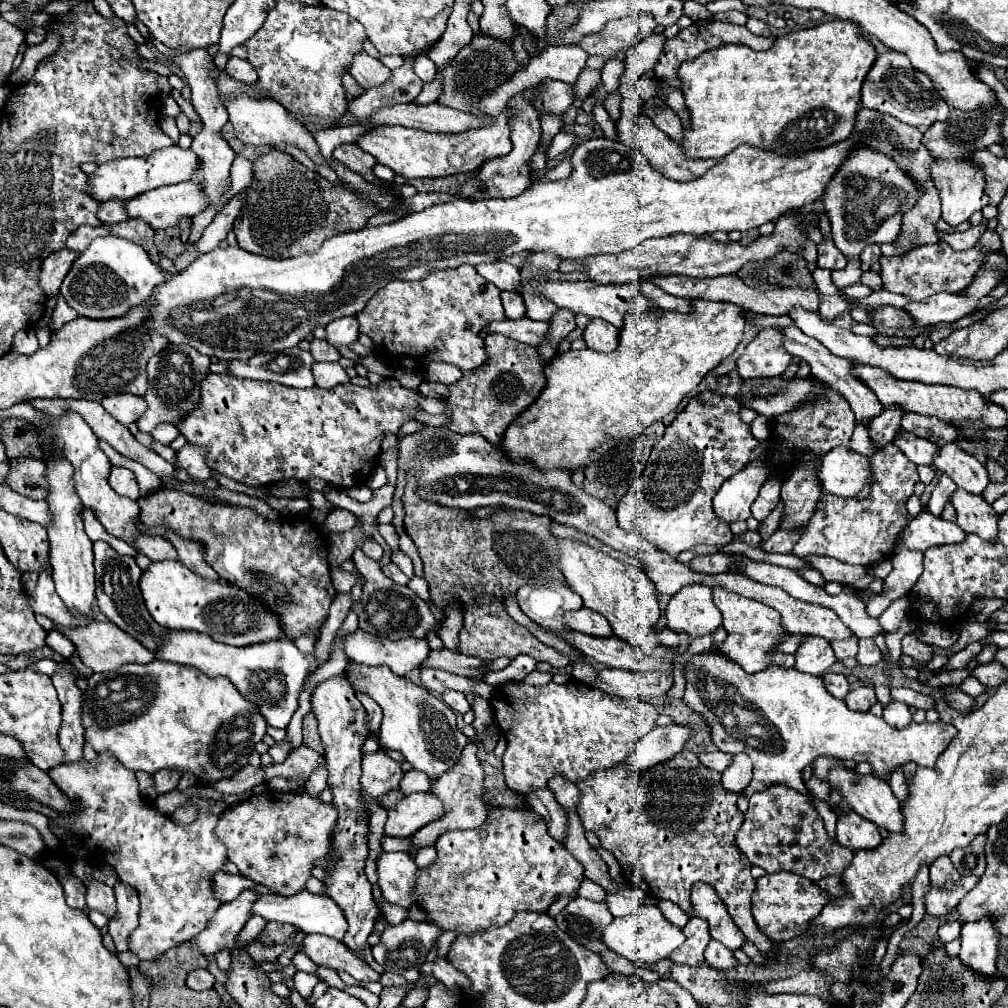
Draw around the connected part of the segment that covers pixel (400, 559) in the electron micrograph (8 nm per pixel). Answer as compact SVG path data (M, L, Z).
M396 550L396 552L392 552L392 562L396 564L396 566L400 566L410 579L414 576L414 566L412 566L412 558L408 556L408 554L404 554L402 550Z

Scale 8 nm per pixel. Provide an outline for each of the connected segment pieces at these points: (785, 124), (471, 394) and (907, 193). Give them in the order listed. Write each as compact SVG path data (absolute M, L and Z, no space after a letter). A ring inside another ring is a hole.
M832 20L826 24L818 24L814 28L806 28L806 30L778 36L776 42L772 44L772 48L768 48L764 52L750 50L748 46L742 46L742 44L724 44L724 46L718 46L714 50L708 50L690 62L682 62L682 66L678 70L680 90L684 94L686 108L690 112L690 128L684 128L682 140L678 142L678 146L682 148L684 156L696 160L696 158L724 158L726 154L730 154L730 150L734 150L734 146L740 146L740 144L750 144L758 150L768 150L774 154L800 156L800 154L806 154L810 150L822 150L822 148L828 148L836 142L842 142L844 138L850 136L850 132L854 128L854 114L856 114L858 104L860 104L860 86L862 86L862 80L868 74L874 58L876 58L874 46L864 40L862 30L858 30L858 26L850 26L850 22L842 22L842 20Z
M488 334L484 340L486 346L486 362L474 370L464 372L464 376L450 384L446 406L448 406L448 424L452 432L462 434L482 434L490 444L502 446L506 428L522 414L534 400L540 396L546 378L544 378L544 366L538 358L538 350L534 346L526 346L522 342L510 340L508 336L500 334Z
M854 146L824 190L824 208L832 224L836 248L852 260L860 260L868 244L892 242L898 236L902 214L918 200L918 186L890 162L890 158L868 146Z

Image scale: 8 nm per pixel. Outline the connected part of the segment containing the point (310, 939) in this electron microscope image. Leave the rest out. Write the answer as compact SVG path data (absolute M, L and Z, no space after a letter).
M308 934L304 938L302 952L316 964L316 966L326 966L336 972L344 970L358 982L376 982L380 978L378 972L374 972L366 962L360 958L354 958L354 954L334 938L326 938L320 934Z

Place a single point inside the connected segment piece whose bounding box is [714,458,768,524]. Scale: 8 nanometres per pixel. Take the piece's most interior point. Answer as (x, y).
(732, 502)

